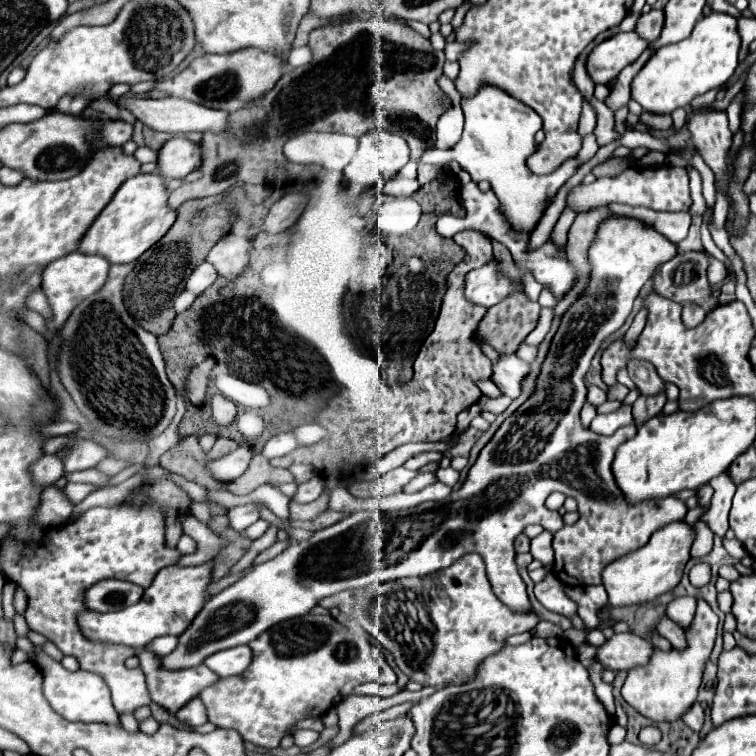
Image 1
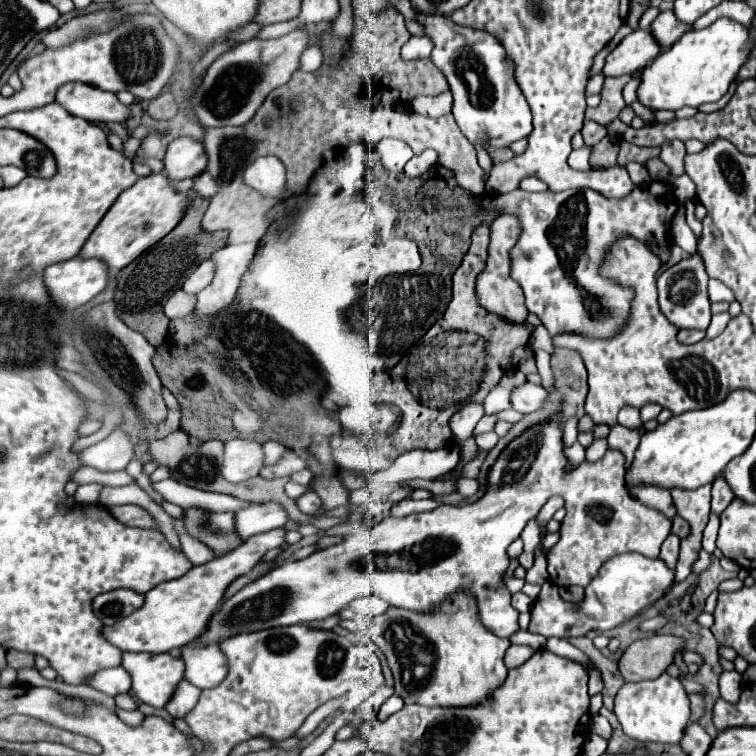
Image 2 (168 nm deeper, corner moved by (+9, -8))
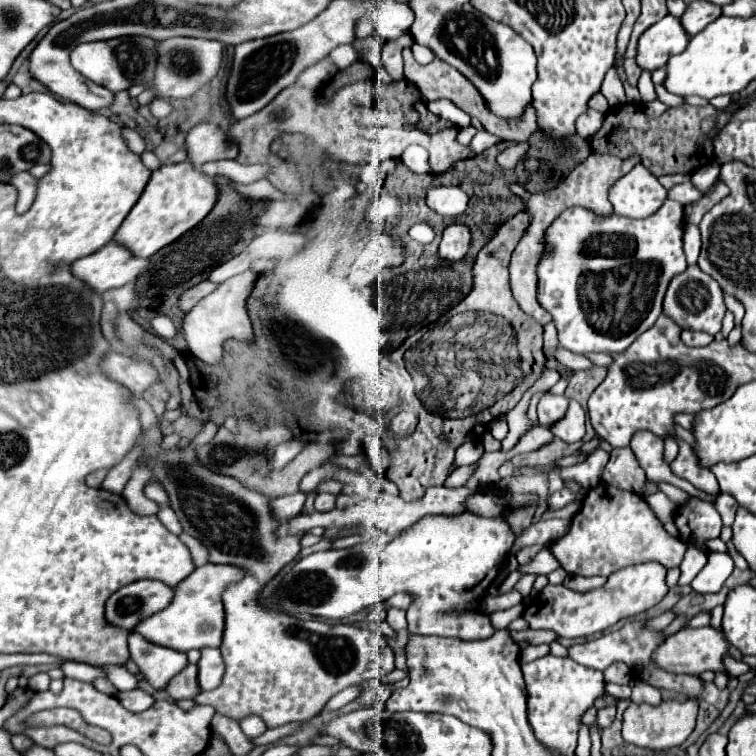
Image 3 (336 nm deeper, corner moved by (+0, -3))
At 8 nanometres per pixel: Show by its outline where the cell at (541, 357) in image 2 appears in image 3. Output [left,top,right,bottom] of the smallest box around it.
[552,401,584,443]

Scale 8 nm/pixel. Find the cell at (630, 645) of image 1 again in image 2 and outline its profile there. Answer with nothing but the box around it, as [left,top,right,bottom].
[617,636,683,682]

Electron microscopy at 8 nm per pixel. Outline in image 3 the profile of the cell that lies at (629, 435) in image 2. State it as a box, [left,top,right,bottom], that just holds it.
[604,447,648,495]

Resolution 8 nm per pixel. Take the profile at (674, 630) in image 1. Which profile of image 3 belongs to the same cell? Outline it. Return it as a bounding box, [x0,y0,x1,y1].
[724,656,750,677]

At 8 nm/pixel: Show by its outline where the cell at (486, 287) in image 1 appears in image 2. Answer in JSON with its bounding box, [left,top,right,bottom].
[475,216,527,322]

